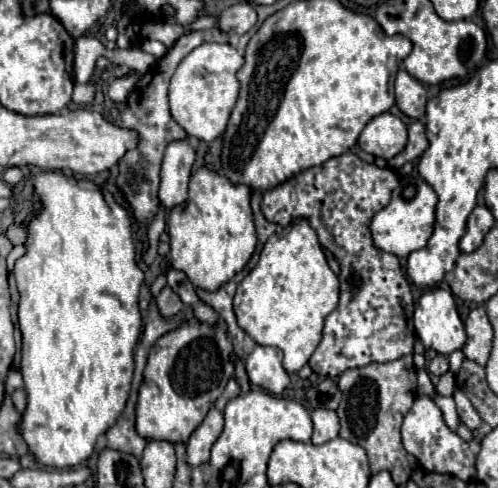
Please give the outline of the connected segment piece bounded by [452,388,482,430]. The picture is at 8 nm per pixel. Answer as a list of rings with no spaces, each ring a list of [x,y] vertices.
[[[456,388],[454,394],[452,394],[452,398],[456,400],[456,408],[458,408],[460,420],[462,420],[470,430],[478,428],[482,420],[480,420],[480,416],[478,416],[478,412],[474,410],[474,406],[470,404],[470,400],[466,398],[466,394],[464,394],[460,388]]]

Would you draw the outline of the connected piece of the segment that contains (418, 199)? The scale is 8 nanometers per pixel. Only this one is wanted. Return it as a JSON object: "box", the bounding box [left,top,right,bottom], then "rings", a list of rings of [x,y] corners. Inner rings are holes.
{"box":[370,176,438,258],"rings":[[[420,176],[402,178],[400,180],[400,186],[392,192],[390,204],[386,208],[382,208],[374,216],[374,220],[370,224],[370,232],[372,232],[372,238],[374,238],[374,246],[380,248],[380,250],[384,250],[384,252],[396,254],[400,258],[408,256],[414,250],[424,248],[428,244],[430,236],[432,236],[432,230],[434,230],[436,202],[438,202],[436,192]]]}

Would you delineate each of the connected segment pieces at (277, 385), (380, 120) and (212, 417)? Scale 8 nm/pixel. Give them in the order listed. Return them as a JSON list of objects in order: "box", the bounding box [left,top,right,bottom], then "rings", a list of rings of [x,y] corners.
[{"box":[244,344,290,394],"rings":[[[256,344],[256,348],[244,360],[244,366],[252,386],[260,386],[266,388],[268,392],[280,394],[290,384],[288,372],[282,366],[280,348]]]},{"box":[358,112,406,160],"rings":[[[384,112],[368,122],[358,138],[358,144],[364,152],[390,160],[406,146],[406,124],[398,116]]]},{"box":[186,408,224,466],"rings":[[[210,408],[202,424],[192,432],[190,440],[186,442],[186,462],[190,466],[202,466],[210,460],[210,448],[218,440],[222,428],[224,428],[222,412]]]}]

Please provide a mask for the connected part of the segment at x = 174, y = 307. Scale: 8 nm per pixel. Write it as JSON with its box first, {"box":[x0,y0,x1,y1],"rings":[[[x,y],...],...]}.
{"box":[156,286,184,318],"rings":[[[164,286],[164,288],[162,288],[162,292],[158,294],[156,302],[158,302],[160,314],[162,314],[164,318],[172,318],[172,316],[178,314],[178,312],[182,310],[182,306],[184,306],[182,300],[180,300],[180,296],[178,296],[170,286]]]}

